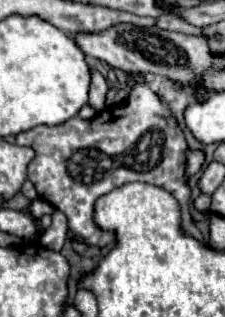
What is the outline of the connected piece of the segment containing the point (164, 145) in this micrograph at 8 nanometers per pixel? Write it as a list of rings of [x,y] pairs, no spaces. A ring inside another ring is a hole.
[[[134,84],[130,98],[124,104],[104,108],[94,120],[74,116],[60,126],[36,126],[16,136],[18,146],[30,146],[36,152],[28,166],[28,180],[34,182],[42,200],[66,214],[70,238],[100,248],[112,244],[112,232],[106,232],[94,224],[96,200],[128,182],[146,182],[160,186],[178,200],[184,234],[202,240],[202,234],[194,226],[188,212],[190,188],[184,178],[188,144],[176,120],[168,114],[168,106],[160,102],[150,86]]]

